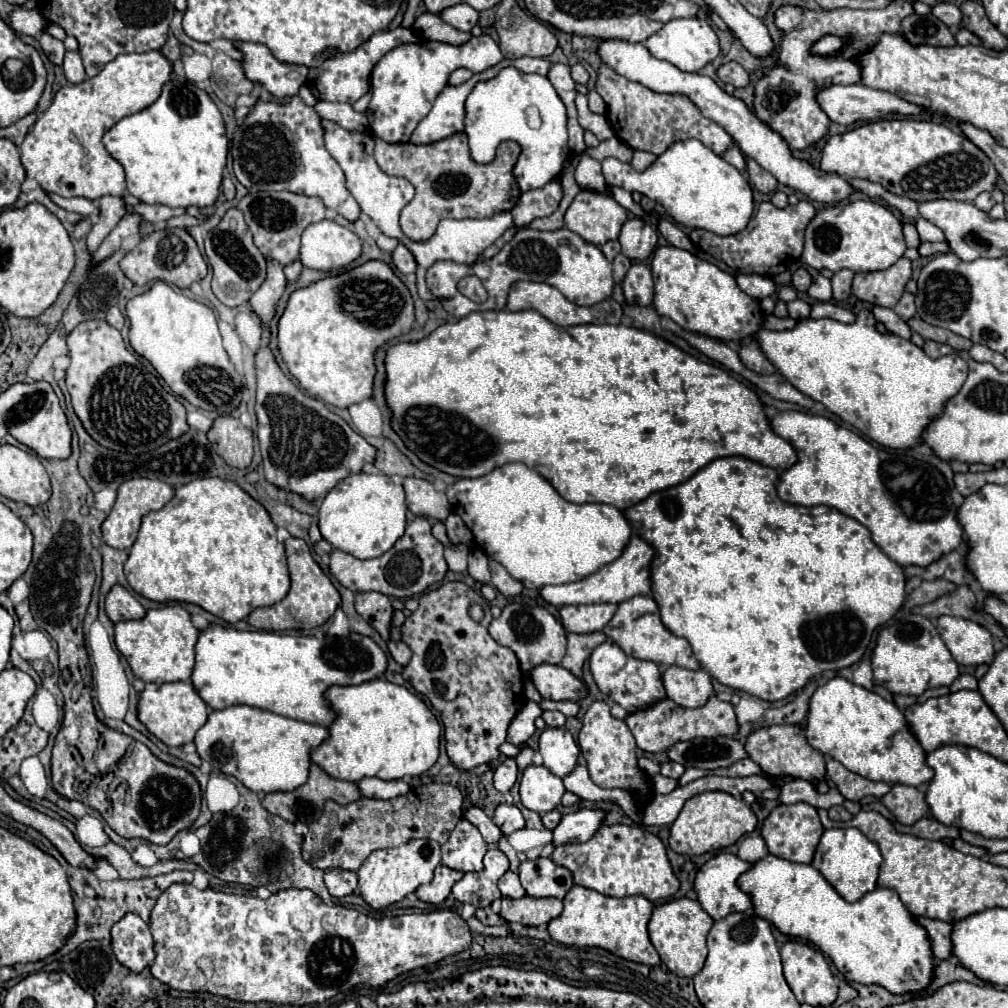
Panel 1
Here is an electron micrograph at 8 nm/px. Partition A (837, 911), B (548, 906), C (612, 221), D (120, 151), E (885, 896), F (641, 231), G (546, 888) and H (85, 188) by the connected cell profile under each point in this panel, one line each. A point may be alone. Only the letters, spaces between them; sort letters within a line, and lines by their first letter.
A E
B
C
D
F
G
H

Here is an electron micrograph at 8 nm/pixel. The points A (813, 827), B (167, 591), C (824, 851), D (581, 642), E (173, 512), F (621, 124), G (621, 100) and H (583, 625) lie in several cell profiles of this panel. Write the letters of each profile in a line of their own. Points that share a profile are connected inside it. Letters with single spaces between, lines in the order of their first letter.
A
B E
C
D
F G
H

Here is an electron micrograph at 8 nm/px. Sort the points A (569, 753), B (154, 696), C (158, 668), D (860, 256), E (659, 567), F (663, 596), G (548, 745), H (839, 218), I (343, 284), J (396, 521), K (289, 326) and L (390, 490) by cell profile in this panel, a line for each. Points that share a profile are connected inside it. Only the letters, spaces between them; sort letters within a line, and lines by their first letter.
A G
B
C
D H
E F
I K
J L

